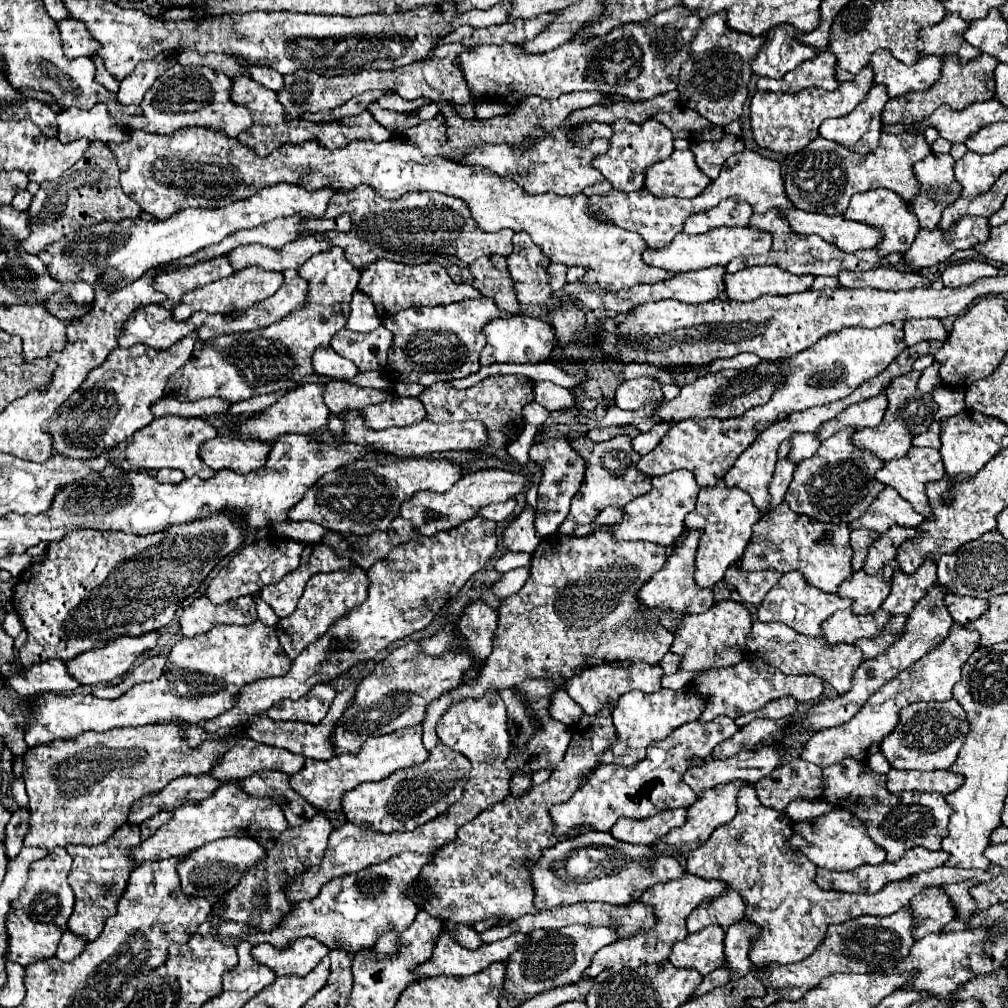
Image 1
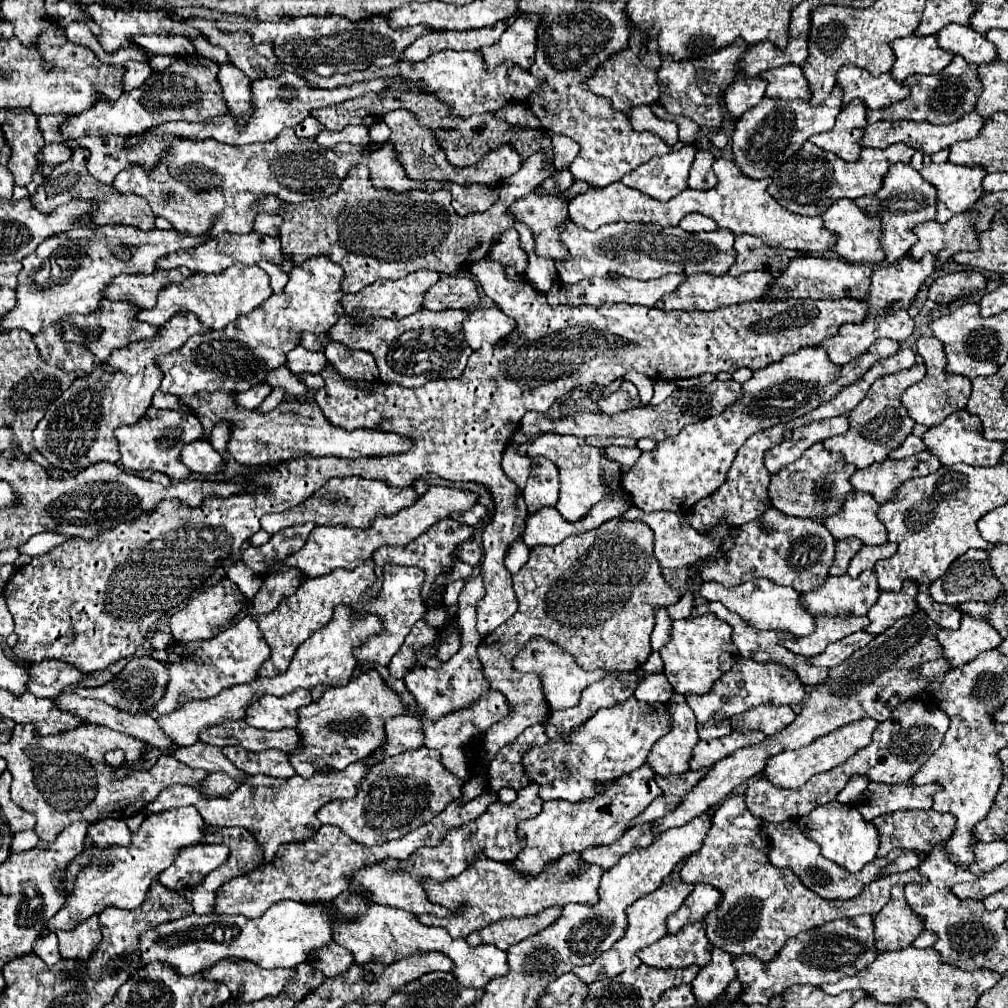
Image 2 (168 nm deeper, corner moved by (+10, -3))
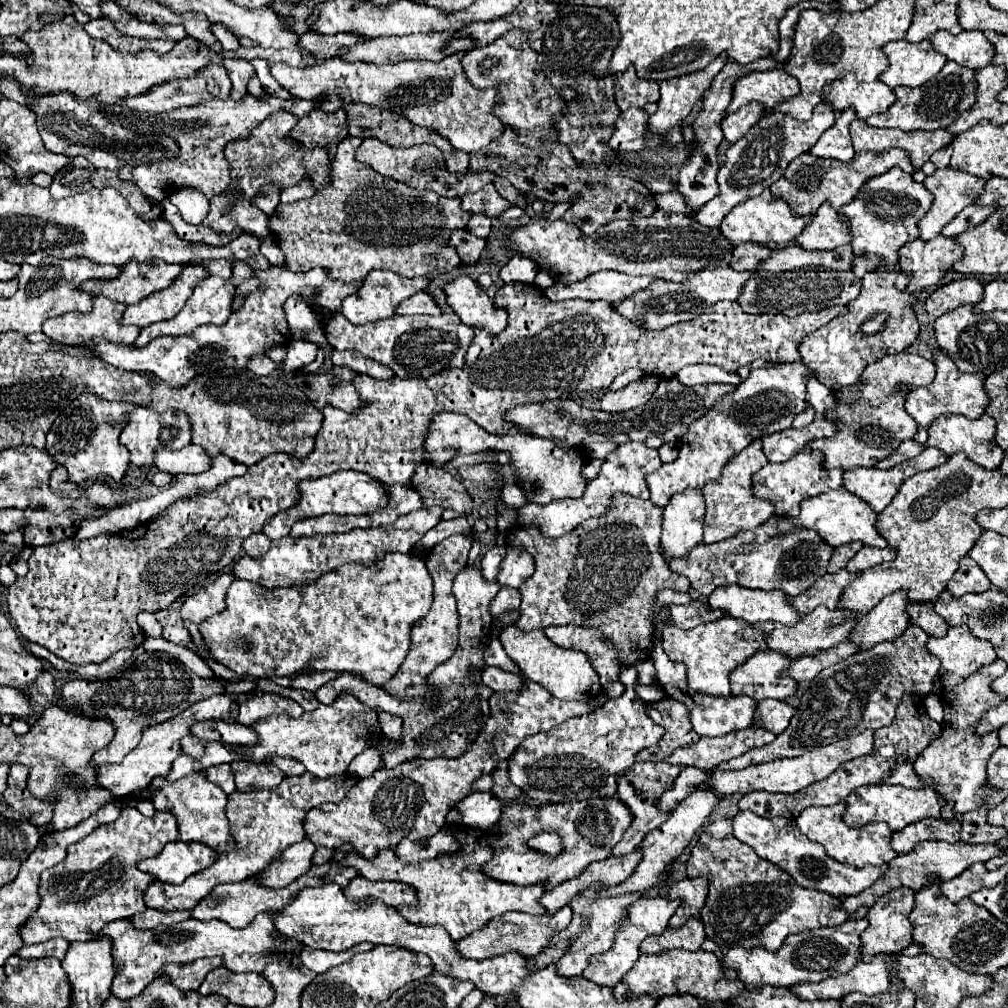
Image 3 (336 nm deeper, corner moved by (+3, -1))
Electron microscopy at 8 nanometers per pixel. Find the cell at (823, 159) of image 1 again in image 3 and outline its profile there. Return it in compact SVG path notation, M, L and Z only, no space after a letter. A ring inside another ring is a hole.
M889 149L889 151L883 151L883 153L855 153L855 157L849 163L841 163L841 161L835 161L835 159L821 159L819 161L811 153L803 153L795 161L791 161L785 175L779 181L775 181L769 189L771 189L771 193L775 193L775 197L789 203L797 217L807 217L807 215L813 215L819 209L819 205L825 203L825 201L829 201L829 205L835 211L839 211L843 205L853 201L855 193L863 187L863 183L869 177L881 175L881 173L889 171L891 167L901 167L905 173L915 171L911 167L909 155L903 153L901 149ZM821 167L823 167L823 171L821 171ZM817 173L823 173L823 177L817 175Z

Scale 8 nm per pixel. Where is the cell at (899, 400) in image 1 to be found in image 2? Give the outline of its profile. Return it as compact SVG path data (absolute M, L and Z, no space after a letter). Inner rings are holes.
M916 363L910 369L886 375L878 381L872 383L870 391L866 393L866 397L862 399L862 403L858 407L854 407L854 411L850 413L850 431L848 435L840 435L840 437L830 437L824 441L824 447L828 451L838 451L844 455L844 459L856 467L868 467L872 463L880 463L888 457L888 453L896 447L900 447L904 443L904 439L912 433L912 427L916 425L916 421L908 415L906 407L900 401L900 395L904 389L908 389L912 383L920 381L926 373L924 363Z

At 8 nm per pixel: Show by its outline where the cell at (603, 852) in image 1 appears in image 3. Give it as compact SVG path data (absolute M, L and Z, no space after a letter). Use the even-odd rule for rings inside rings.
M445 825L449 833L459 841L459 851L449 853L449 855L439 855L437 859L431 861L419 861L419 863L403 863L395 855L395 845L393 849L383 849L379 857L375 859L365 859L363 855L351 851L343 853L339 849L327 849L327 847L317 847L313 855L313 865L327 863L327 861L337 861L345 867L355 867L359 875L367 877L369 881L401 881L407 883L415 889L417 893L417 903L415 905L399 905L399 913L409 921L409 923L423 923L423 925L441 925L453 941L459 941L473 931L485 927L489 921L509 913L509 911L519 911L519 913L531 913L531 915L543 915L545 911L539 907L539 897L543 895L543 885L529 885L529 887L517 887L511 883L501 883L491 877L487 877L481 867L485 861L489 861L491 847L487 843L487 837L481 829L473 829L467 825Z

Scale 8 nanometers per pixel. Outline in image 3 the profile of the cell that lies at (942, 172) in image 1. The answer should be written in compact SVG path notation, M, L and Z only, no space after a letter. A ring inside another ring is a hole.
M893 167L887 173L865 181L863 189L859 189L855 199L839 209L839 215L843 217L843 223L853 235L851 247L855 253L877 253L885 259L887 265L891 265L899 259L897 251L905 243L919 237L917 223L929 211L931 201L933 197L927 189L923 189L923 183L913 181L911 175L903 173L899 167Z

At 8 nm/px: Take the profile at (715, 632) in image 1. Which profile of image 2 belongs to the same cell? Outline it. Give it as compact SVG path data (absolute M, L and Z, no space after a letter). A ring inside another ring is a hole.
M714 615L698 619L678 619L672 623L672 639L658 653L664 661L664 675L680 695L706 693L716 679L720 679L740 659L736 645L730 639L732 627Z

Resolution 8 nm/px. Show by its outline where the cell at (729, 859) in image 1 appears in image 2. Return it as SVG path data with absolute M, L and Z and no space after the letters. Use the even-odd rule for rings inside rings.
M730 795L714 813L712 829L704 845L684 861L680 877L686 883L708 883L722 891L722 903L706 915L706 937L714 947L728 951L732 957L752 955L764 963L772 961L784 943L804 931L820 927L832 919L876 915L890 899L890 889L900 883L926 883L928 879L918 869L892 873L872 881L860 895L848 901L826 901L800 879L792 869L772 867L768 863L768 835L764 835L764 819L756 819L744 803L744 795ZM750 901L750 903L744 903Z

